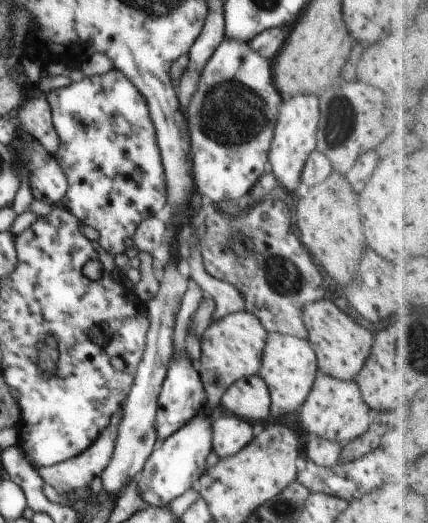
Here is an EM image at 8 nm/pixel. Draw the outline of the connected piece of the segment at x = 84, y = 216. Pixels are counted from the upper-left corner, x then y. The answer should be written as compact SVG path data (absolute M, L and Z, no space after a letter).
M113 68L105 74L85 76L82 81L50 91L45 99L51 108L52 124L61 142L54 156L68 181L60 205L73 213L81 224L97 229L98 243L109 255L116 257L125 253L124 241L135 235L142 221L159 213L167 203L161 151L145 98L124 73Z

